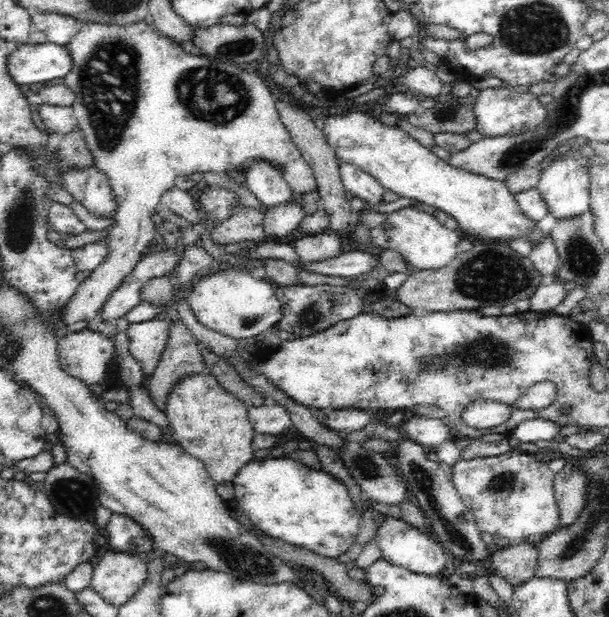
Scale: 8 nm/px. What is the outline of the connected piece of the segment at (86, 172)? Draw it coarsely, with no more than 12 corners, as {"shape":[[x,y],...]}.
{"shape":[[66,168],[63,187],[96,218],[117,211],[108,175]]}

